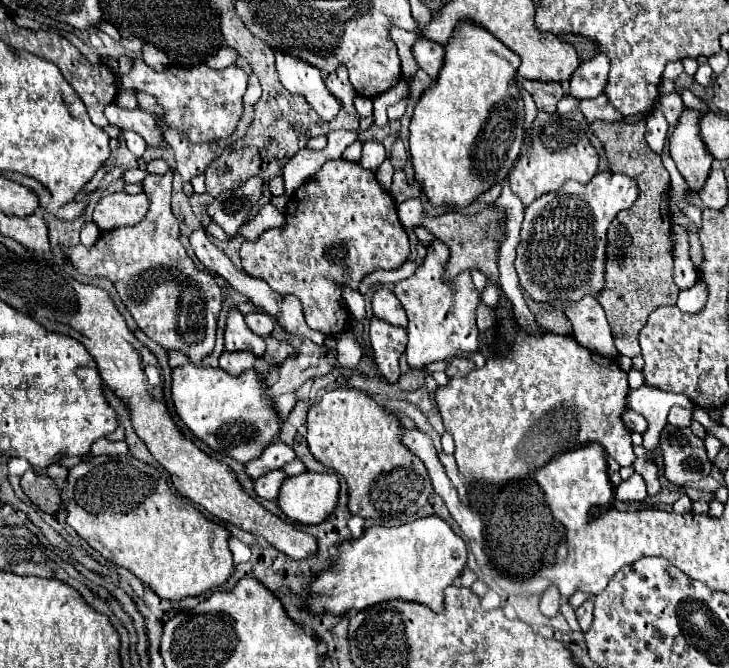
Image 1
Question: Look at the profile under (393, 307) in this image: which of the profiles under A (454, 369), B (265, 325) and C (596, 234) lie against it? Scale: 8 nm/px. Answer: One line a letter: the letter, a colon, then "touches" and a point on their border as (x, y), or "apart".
A: apart
B: apart
C: apart

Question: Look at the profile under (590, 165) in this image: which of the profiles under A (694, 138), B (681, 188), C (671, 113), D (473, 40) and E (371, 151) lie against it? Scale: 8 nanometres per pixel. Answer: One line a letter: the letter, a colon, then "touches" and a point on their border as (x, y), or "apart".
A: apart
B: apart
C: apart
D: touches (517, 158)
E: apart

